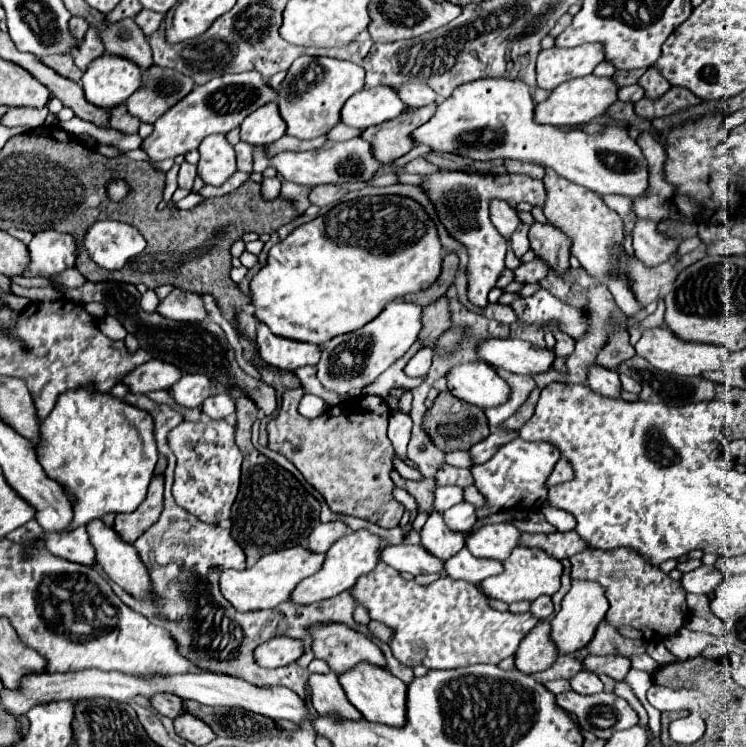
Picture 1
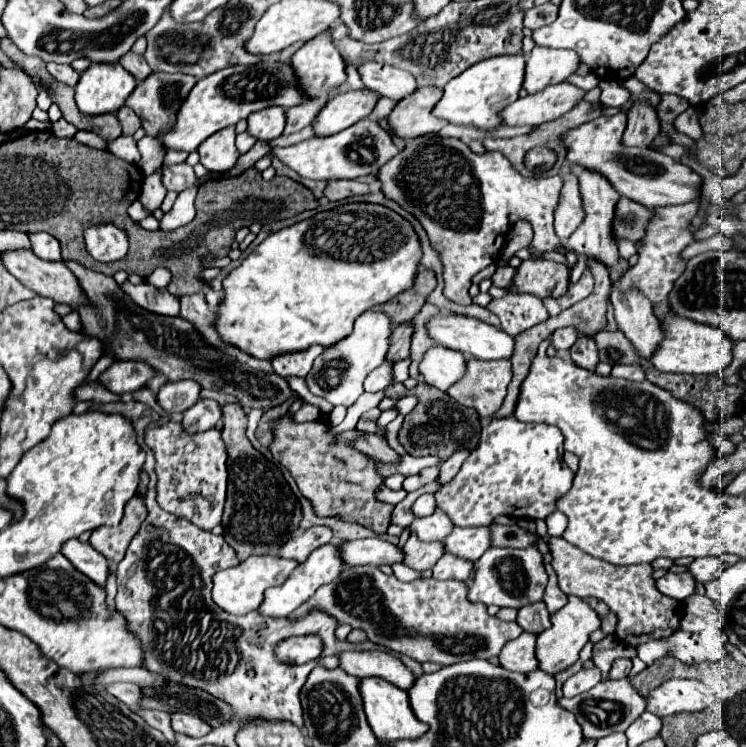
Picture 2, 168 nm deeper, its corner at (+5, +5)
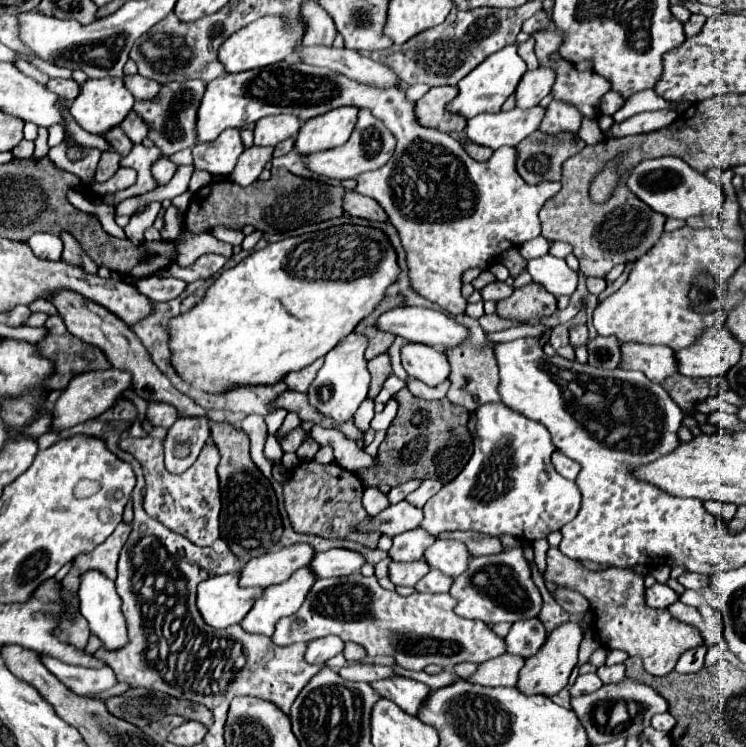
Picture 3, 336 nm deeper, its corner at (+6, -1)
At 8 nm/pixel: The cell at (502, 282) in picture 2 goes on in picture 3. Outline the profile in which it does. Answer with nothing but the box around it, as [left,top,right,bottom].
[480,282,514,302]

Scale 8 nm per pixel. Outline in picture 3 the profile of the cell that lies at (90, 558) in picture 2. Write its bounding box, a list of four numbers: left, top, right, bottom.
[78,570,128,650]

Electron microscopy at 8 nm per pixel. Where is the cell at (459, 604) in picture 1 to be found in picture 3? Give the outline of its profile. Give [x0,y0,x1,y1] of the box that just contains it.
[272,574,504,670]

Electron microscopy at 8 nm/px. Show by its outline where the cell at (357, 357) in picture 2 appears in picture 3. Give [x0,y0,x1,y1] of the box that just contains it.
[308,332,370,424]

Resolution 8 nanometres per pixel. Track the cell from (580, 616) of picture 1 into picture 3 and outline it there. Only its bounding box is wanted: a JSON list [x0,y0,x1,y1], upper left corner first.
[516,620,582,696]

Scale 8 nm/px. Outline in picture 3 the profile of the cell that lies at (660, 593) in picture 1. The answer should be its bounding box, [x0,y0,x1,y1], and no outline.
[544,548,704,676]

